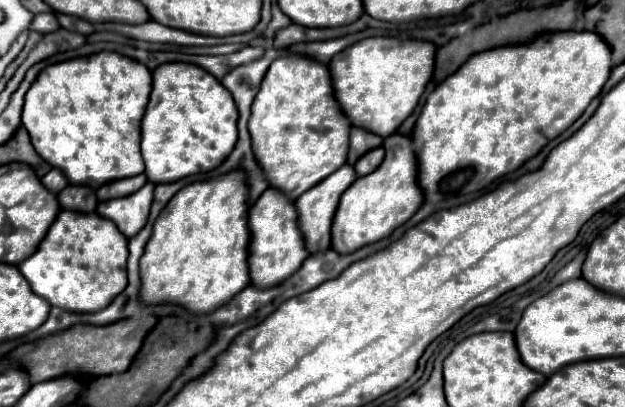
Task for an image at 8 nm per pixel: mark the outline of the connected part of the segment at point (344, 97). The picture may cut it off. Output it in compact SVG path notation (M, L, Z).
M368 37L334 55L330 61L334 91L350 123L380 137L394 133L416 109L432 77L434 55L436 45L430 41L396 37Z

